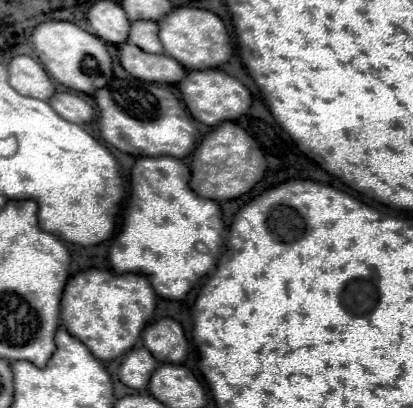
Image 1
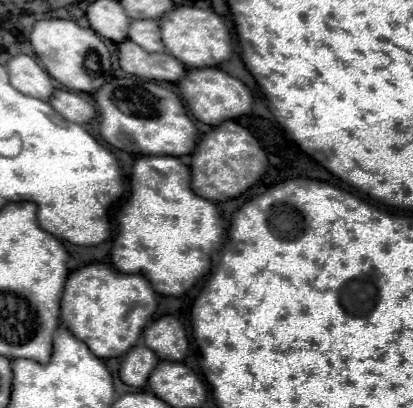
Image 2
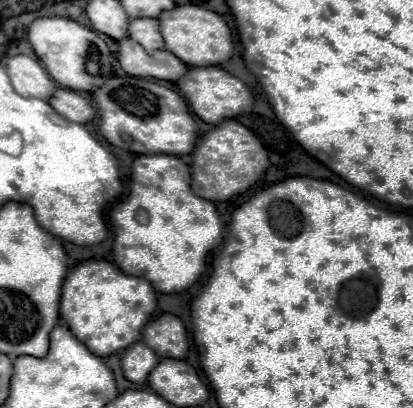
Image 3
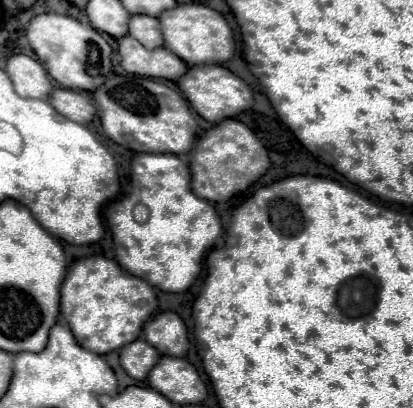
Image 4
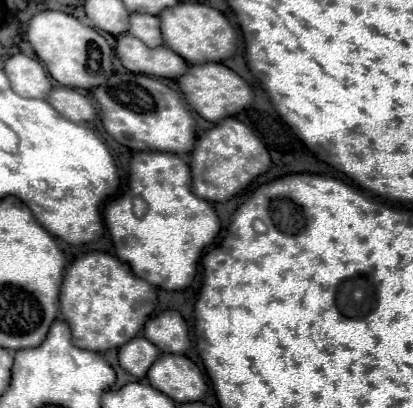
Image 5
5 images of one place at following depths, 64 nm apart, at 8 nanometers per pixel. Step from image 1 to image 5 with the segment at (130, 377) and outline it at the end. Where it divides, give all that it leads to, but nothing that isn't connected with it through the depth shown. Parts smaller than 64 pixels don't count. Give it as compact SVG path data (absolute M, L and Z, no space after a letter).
M136 336L128 344L120 346L118 360L128 374L132 374L134 378L144 378L148 368L156 362L158 354L158 348L150 340L146 340L144 336Z

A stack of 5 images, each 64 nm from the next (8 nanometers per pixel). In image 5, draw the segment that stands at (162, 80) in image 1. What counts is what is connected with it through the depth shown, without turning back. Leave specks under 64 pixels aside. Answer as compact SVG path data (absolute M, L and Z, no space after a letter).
M122 34L118 38L116 54L122 66L134 74L176 80L188 70L188 64L180 56L176 56L176 52L172 52L170 48L160 46L152 50L144 42L136 40L132 34Z

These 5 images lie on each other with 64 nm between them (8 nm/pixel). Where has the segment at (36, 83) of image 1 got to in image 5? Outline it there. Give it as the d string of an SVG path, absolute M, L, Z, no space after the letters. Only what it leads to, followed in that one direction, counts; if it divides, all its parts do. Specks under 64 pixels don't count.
M14 54L12 58L6 60L4 66L6 76L10 78L12 90L24 98L36 98L36 100L46 100L52 90L52 82L44 70L44 66L26 56L26 54Z

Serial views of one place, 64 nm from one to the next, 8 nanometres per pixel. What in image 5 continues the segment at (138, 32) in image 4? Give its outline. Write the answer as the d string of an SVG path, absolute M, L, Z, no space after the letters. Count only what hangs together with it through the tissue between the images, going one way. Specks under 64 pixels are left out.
M132 14L130 16L130 30L132 36L140 38L148 48L162 46L162 34L160 34L160 20L158 16L144 16L144 14Z

